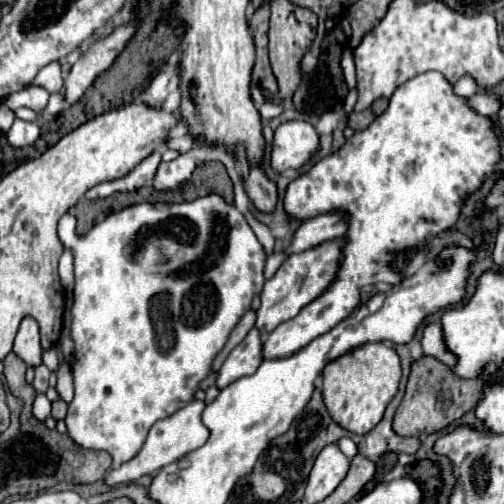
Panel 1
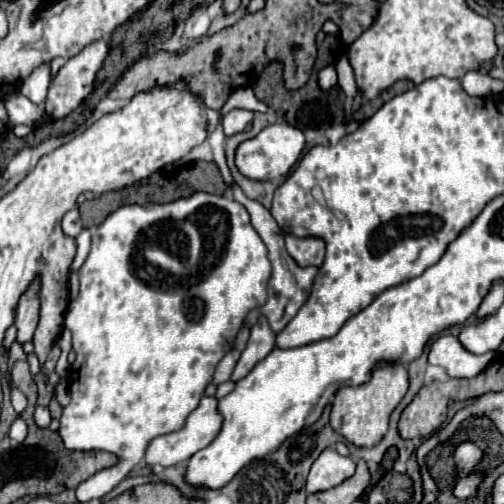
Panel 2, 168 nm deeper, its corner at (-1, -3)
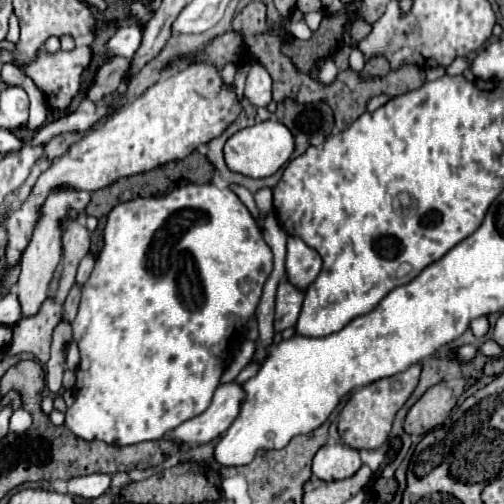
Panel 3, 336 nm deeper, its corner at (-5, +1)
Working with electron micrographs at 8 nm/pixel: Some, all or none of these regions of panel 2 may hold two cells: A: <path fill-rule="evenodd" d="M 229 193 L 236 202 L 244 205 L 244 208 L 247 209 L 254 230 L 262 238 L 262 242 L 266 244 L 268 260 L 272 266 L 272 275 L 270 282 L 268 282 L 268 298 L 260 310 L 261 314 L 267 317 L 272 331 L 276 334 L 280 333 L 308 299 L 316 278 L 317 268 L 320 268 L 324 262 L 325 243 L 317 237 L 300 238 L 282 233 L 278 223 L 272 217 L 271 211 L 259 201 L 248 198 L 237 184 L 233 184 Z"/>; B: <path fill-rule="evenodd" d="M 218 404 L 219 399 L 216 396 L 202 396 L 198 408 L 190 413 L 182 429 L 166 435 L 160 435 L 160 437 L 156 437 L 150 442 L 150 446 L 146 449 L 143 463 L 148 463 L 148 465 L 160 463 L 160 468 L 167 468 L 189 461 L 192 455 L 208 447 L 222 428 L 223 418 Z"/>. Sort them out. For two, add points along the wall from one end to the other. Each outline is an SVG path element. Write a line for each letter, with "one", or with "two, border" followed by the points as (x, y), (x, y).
A: two, border (285, 235), (285, 251), (289, 256), (300, 266), (311, 265), (317, 267)
B: one

